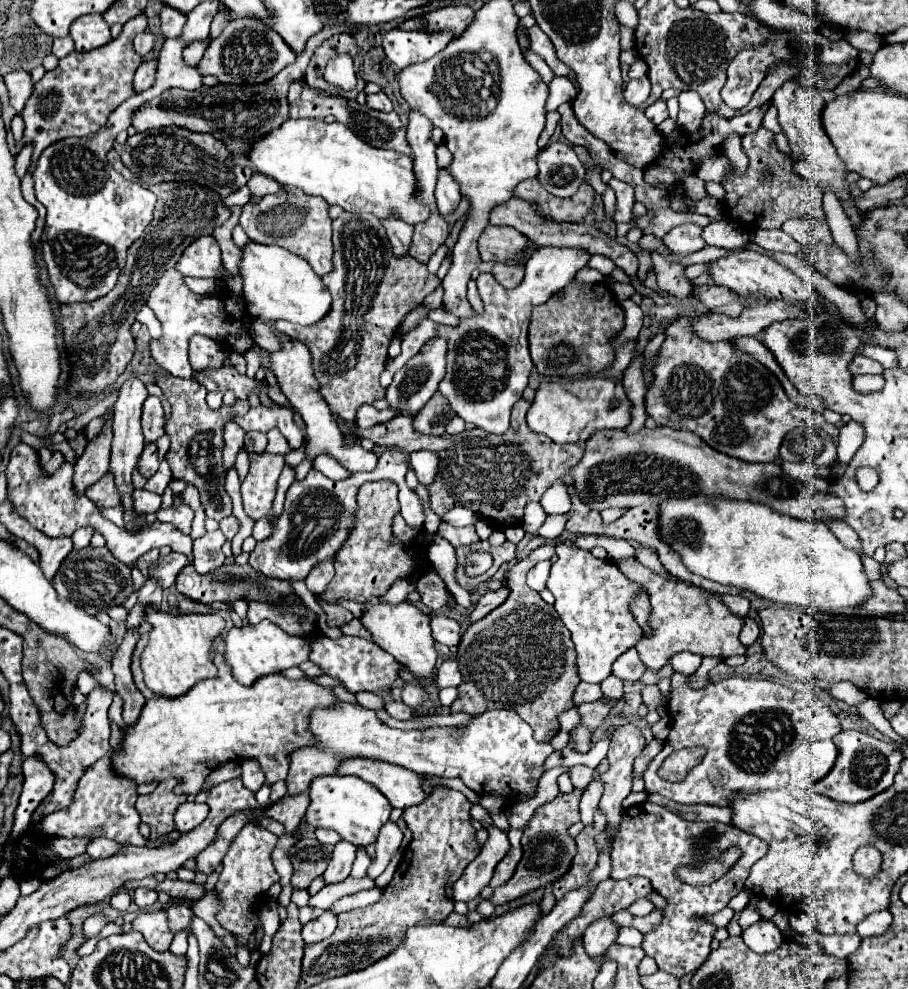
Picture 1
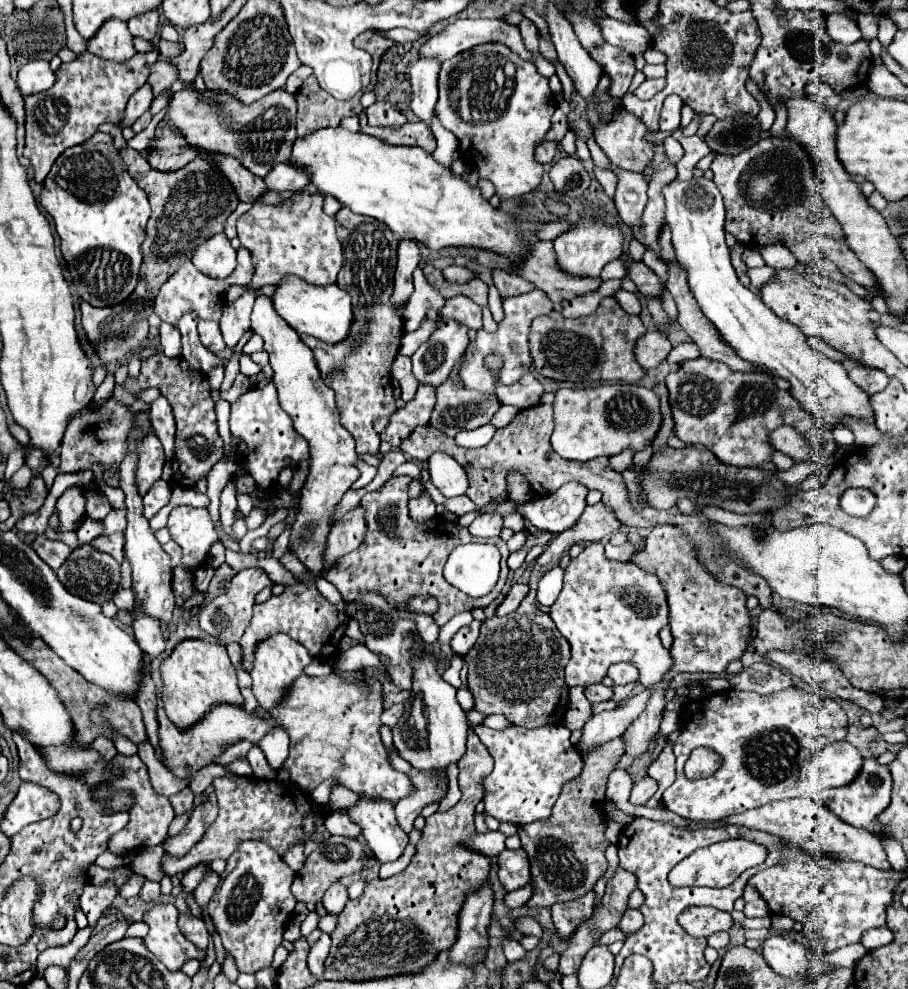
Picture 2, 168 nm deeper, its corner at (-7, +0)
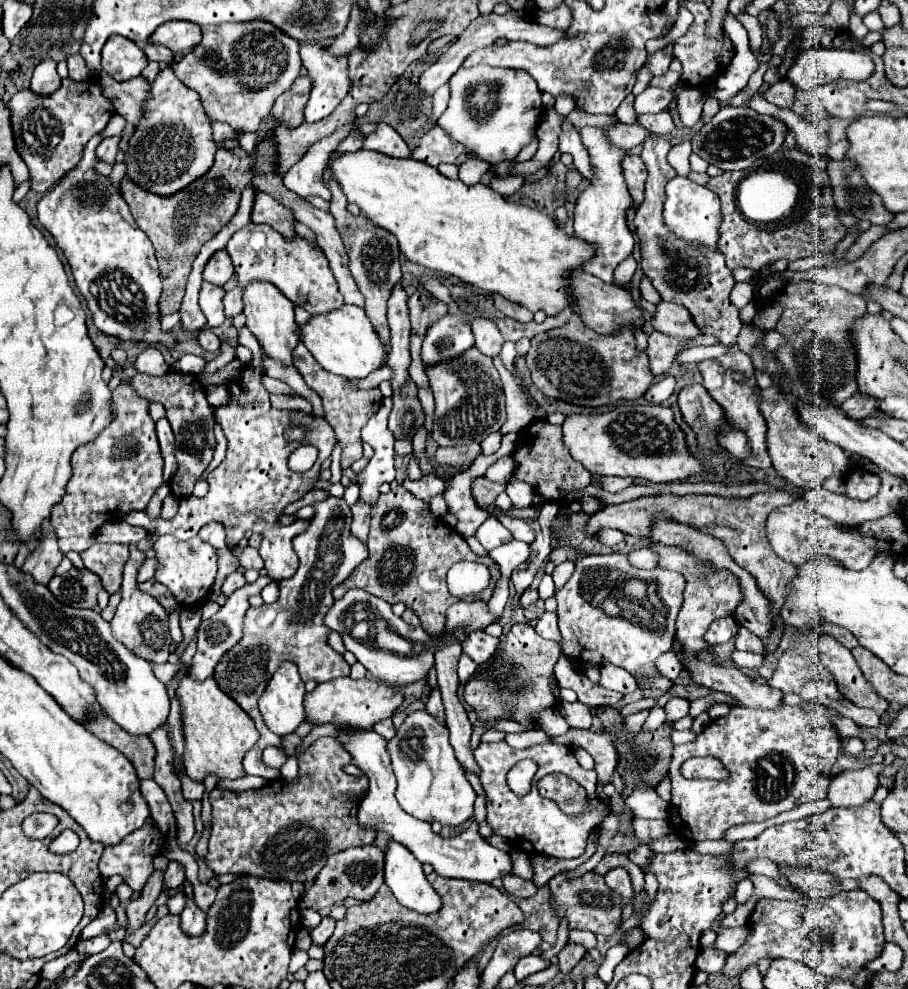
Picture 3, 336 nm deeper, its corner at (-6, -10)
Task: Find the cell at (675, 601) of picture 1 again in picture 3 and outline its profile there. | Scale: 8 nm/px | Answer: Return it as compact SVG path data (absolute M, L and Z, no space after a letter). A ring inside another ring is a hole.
M653 541L651 549L659 555L659 561L657 561L659 569L679 571L687 581L685 591L683 591L683 607L681 607L679 617L677 617L675 639L681 645L681 663L683 663L683 669L689 673L689 677L697 685L733 695L739 705L745 705L745 707L779 707L779 703L783 703L781 691L767 687L767 685L755 685L743 671L719 665L715 661L717 655L711 651L711 645L705 641L705 633L707 633L709 625L715 619L733 615L735 609L743 603L745 597L743 597L743 591L739 587L739 579L725 569L717 569L711 561L701 561L699 557L691 555L691 551L687 551L679 545L665 545L665 543Z

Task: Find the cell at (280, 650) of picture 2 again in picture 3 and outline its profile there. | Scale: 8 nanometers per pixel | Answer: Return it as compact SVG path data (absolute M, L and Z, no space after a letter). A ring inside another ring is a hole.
M283 661L259 697L259 711L265 725L279 737L293 733L305 719L305 683L291 661Z

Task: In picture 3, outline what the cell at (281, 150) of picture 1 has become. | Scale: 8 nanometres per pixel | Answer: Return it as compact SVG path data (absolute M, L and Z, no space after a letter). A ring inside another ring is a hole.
M367 149L353 153L333 151L329 157L329 171L331 179L343 189L347 201L355 203L365 219L397 237L401 253L411 263L417 263L433 273L455 275L463 283L477 285L489 293L499 293L515 303L523 303L533 313L543 309L547 315L555 315L569 307L571 299L565 289L565 275L567 271L581 267L593 255L593 247L589 243L567 235L563 227L545 213L509 203L487 185L479 183L469 187L459 179L447 179L435 167L419 163L411 157L395 159Z

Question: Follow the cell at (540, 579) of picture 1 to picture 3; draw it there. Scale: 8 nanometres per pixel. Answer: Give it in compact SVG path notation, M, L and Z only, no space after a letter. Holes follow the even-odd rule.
M545 611L537 625L535 625L535 631L545 637L545 639L553 639L553 641L559 641L559 629L557 629L557 613L553 611Z

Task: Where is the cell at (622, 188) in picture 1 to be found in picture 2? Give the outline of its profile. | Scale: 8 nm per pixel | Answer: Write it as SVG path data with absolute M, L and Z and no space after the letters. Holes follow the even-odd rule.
M594 167L594 173L598 179L598 183L604 187L606 195L608 197L614 197L614 191L616 191L616 175L610 170L602 170L599 167Z

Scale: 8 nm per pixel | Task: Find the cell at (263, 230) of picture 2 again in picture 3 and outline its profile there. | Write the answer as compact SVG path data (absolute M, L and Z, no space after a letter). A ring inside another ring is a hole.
M247 223L243 229L239 229L227 243L227 253L235 265L235 271L239 273L239 285L233 291L227 291L223 303L225 303L225 317L233 319L243 311L243 291L245 285L251 281L267 281L273 283L293 305L303 307L305 311L317 315L323 311L331 311L335 307L343 305L343 297L339 295L337 281L333 277L333 271L329 267L327 257L319 247L315 247L305 237L283 237L279 231L275 231L269 225L257 225Z

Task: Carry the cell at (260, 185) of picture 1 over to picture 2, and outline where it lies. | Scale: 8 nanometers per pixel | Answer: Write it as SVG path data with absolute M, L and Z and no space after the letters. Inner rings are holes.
M278 163L264 181L270 191L300 191L310 183L304 169L296 169L296 165L288 163Z

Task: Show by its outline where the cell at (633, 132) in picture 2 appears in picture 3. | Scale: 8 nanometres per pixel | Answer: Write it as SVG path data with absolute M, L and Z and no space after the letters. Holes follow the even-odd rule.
M625 153L621 159L621 169L623 169L623 177L627 183L627 189L631 193L631 197L641 203L643 201L643 187L645 187L645 179L647 179L647 169L645 163L639 155L631 155Z

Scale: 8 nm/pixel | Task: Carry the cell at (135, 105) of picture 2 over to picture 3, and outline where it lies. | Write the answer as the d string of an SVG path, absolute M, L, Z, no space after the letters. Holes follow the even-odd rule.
M115 135L115 137L105 137L99 147L97 147L97 157L101 161L107 161L107 163L115 163L115 153L117 153L117 145L119 145L121 137Z

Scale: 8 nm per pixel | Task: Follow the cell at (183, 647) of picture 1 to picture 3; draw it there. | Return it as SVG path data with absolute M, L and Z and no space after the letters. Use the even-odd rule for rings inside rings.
M183 675L179 687L175 691L181 709L183 709L183 765L189 777L203 781L207 773L219 775L219 779L237 779L243 777L245 771L241 767L243 755L257 743L259 733L255 729L253 719L227 695L219 689L215 677L207 677L205 681L197 681L193 675Z

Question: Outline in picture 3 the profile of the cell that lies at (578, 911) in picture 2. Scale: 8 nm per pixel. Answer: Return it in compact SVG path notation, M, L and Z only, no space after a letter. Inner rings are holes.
M567 941L567 945L559 951L559 969L563 971L563 973L569 973L579 961L581 961L581 957L585 955L585 947L583 945L579 945L579 943L573 943L573 941Z

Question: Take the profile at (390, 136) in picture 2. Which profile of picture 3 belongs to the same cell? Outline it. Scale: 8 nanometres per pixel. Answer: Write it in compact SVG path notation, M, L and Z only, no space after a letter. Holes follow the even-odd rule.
M433 127L431 131L427 131L419 145L411 151L411 157L417 161L425 161L433 167L437 167L439 163L455 163L461 165L465 163L469 157L475 157L473 151L467 151L467 147L463 147L461 143L455 143L453 139L449 139L441 127Z

